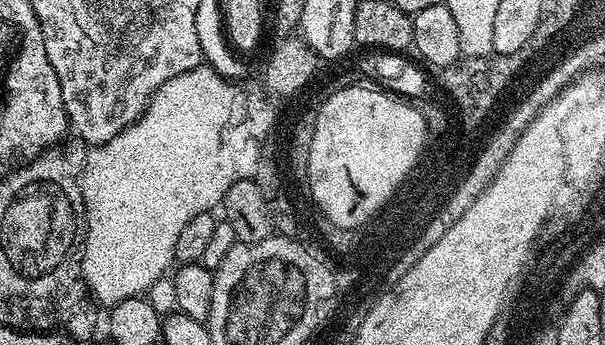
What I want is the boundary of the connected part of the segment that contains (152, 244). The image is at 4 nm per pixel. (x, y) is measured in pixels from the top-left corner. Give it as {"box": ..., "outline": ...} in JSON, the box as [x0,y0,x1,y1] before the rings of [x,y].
{"box":[82,67,262,307],"outline":[[[210,67],[184,71],[184,75],[176,75],[176,79],[168,79],[168,83],[164,83],[158,88],[149,107],[137,123],[129,125],[116,139],[91,148],[87,152],[86,166],[82,172],[82,198],[86,208],[82,275],[91,298],[99,306],[109,307],[129,297],[141,297],[146,290],[152,287],[152,283],[156,283],[156,279],[167,276],[168,270],[175,264],[174,252],[180,231],[184,231],[184,227],[192,219],[196,219],[196,215],[211,212],[215,208],[213,205],[221,206],[223,204],[226,193],[230,189],[229,182],[233,178],[233,173],[240,175],[250,173],[252,159],[258,157],[259,131],[262,122],[261,116],[256,114],[255,106],[251,104],[251,101],[252,98],[248,96],[247,92],[237,93],[231,85],[224,83],[224,79],[215,77],[215,72]]]}

